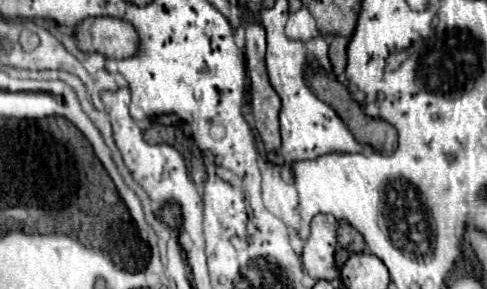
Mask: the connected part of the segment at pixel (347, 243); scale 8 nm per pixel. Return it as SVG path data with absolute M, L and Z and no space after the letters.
M340 221L338 223L338 243L346 249L346 251L350 251L350 253L360 253L360 251L364 251L364 247L366 247L366 243L364 243L364 237L352 227L352 225L348 225L346 221Z

